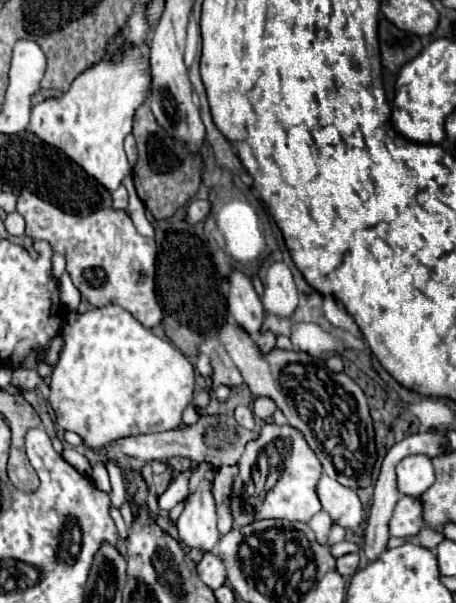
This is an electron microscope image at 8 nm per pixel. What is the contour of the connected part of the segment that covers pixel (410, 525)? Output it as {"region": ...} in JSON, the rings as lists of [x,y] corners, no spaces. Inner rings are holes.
{"region":[[[402,495],[400,501],[396,503],[394,515],[388,523],[390,535],[392,537],[412,537],[424,527],[422,521],[422,503],[420,499]]]}

